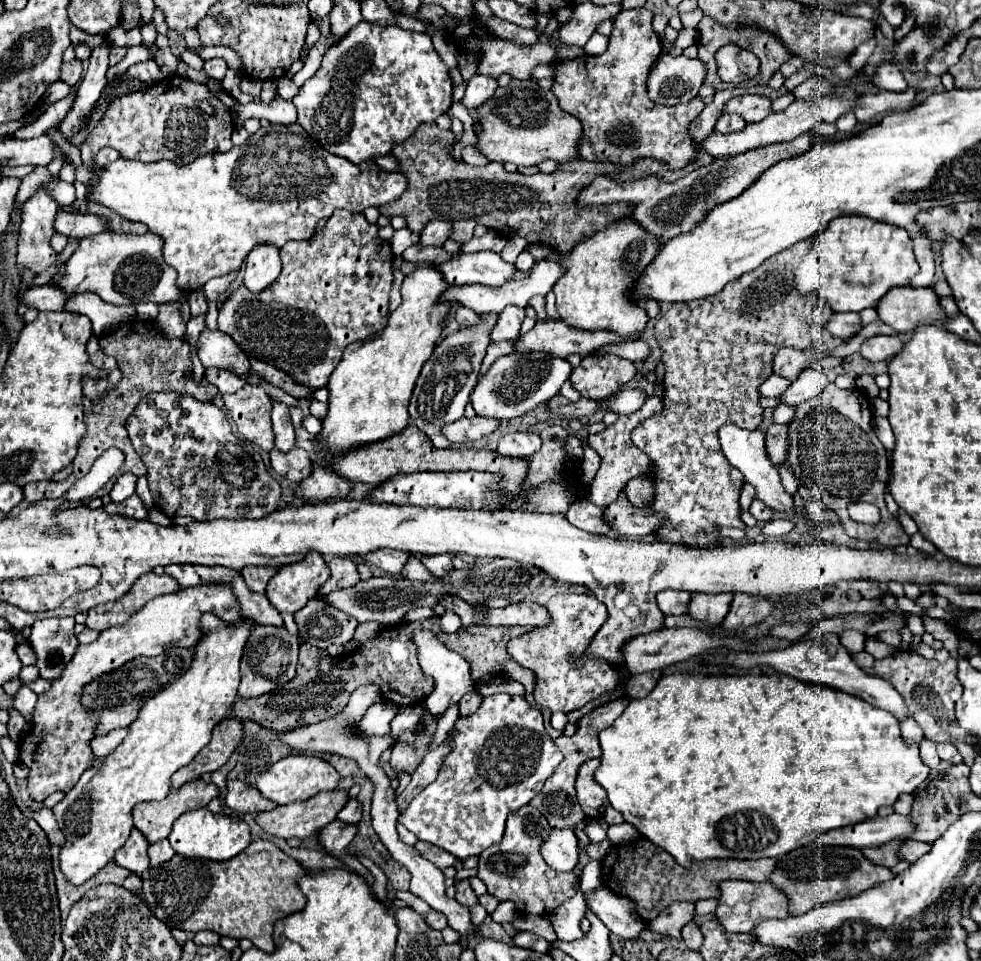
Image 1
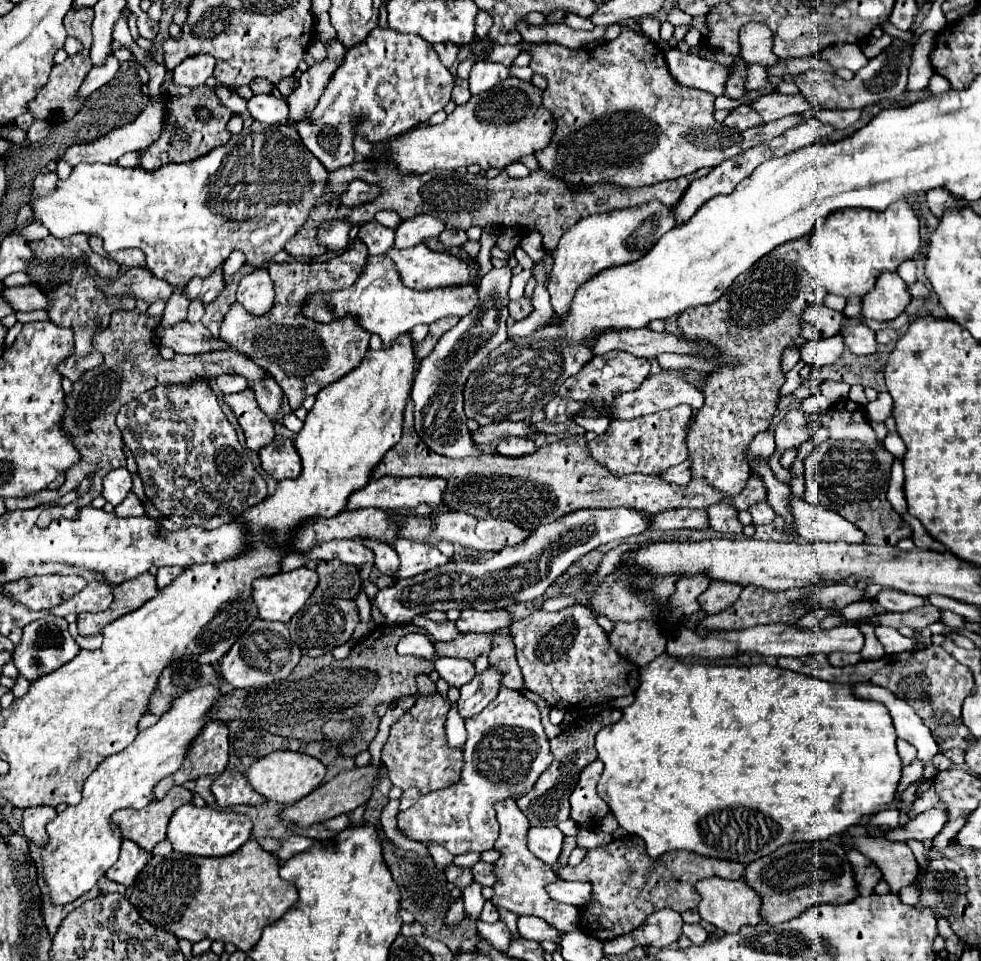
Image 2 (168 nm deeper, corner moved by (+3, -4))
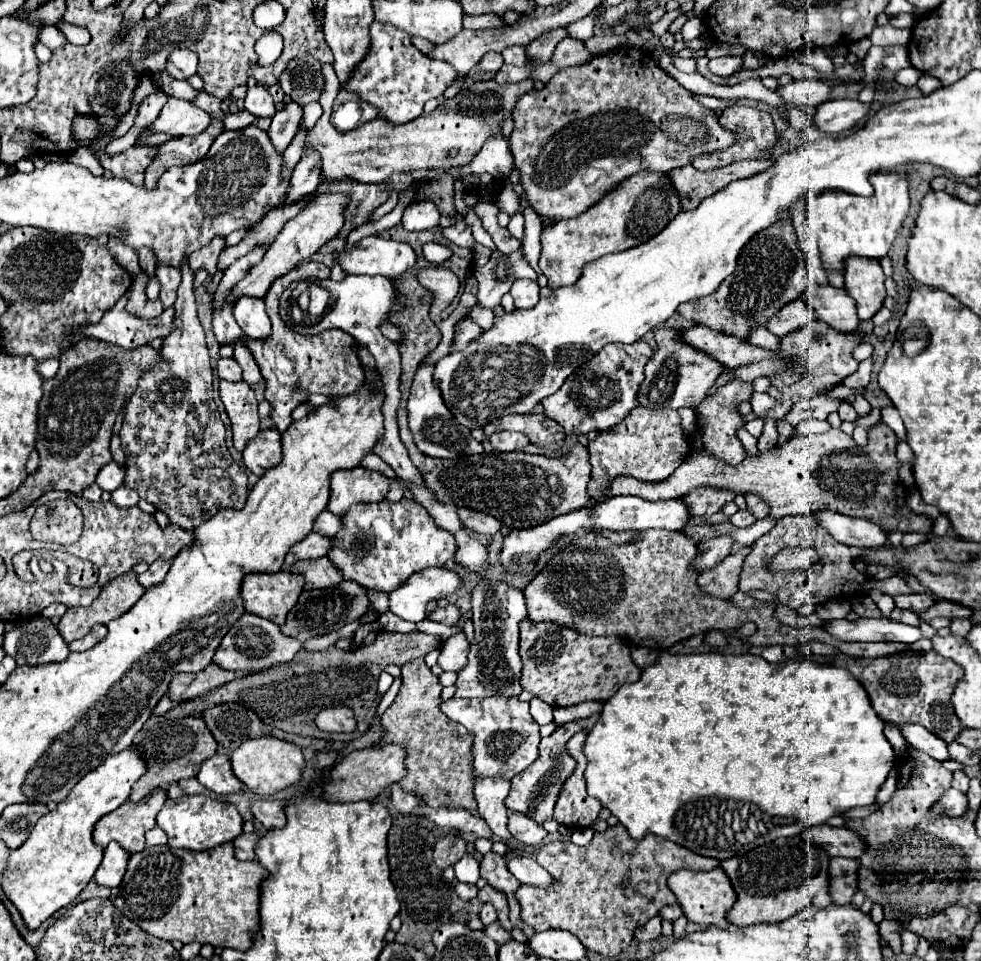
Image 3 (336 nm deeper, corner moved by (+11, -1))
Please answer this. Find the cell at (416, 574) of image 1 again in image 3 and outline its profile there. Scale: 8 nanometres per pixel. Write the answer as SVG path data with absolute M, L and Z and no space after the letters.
M325 510L325 514L321 514L321 518L317 518L317 526L313 526L313 528L315 528L315 532L333 538L333 536L337 536L337 532L343 530L343 522L339 516Z

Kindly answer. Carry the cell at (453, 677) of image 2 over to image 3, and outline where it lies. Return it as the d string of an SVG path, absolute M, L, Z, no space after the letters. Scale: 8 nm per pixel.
M465 634L451 636L445 640L445 646L439 654L439 666L445 672L461 672L467 666L467 654L469 654L469 642L465 640Z

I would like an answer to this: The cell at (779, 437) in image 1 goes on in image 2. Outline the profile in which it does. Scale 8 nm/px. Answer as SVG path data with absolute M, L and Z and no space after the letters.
M793 409L787 411L787 415L781 419L781 423L775 429L775 441L777 441L777 449L785 451L791 447L799 447L801 443L805 443L811 435L811 427L809 421L813 417L803 413L801 409Z

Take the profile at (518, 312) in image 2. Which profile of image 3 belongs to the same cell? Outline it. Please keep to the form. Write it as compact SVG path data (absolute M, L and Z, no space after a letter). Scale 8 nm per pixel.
M515 280L511 286L511 296L517 310L533 308L539 302L539 284L535 280Z

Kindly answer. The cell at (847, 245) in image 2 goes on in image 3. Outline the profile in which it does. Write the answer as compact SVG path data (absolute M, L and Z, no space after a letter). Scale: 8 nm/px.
M873 174L873 198L853 198L851 194L823 194L821 198L813 198L807 202L807 232L817 238L821 266L827 274L845 274L845 260L849 256L865 256L865 258L883 258L889 254L903 220L909 210L909 192L907 180L899 174Z

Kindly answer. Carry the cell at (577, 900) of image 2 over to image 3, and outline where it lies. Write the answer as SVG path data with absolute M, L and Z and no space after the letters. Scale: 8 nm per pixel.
M513 858L513 862L507 862L509 872L527 886L537 886L537 888L553 888L557 884L551 874L541 868L533 858Z

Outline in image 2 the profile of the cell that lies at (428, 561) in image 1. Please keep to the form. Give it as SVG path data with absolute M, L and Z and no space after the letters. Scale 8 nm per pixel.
M397 541L397 545L391 547L397 551L399 557L399 569L395 573L395 579L415 577L449 561L449 557L445 557L437 547L421 545L421 541Z

